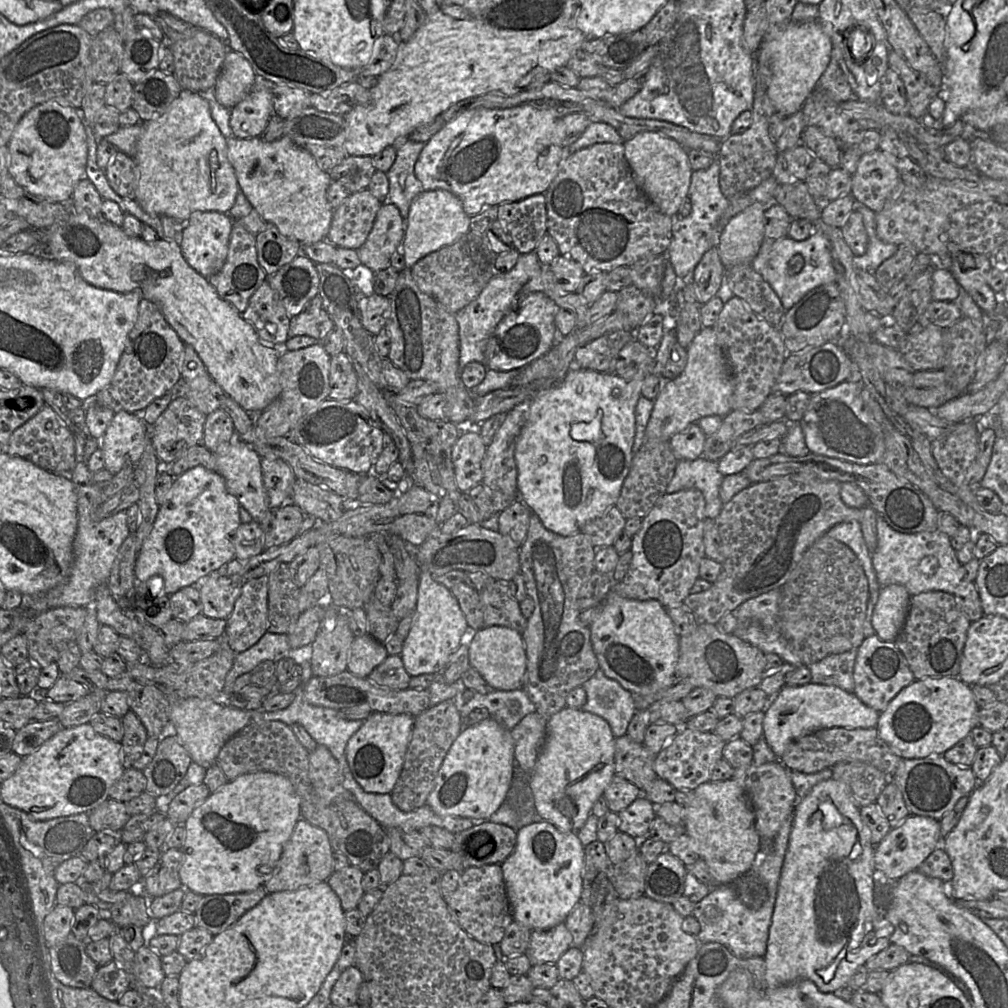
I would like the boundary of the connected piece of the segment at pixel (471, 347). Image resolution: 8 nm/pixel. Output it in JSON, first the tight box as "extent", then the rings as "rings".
{"extent":[455,250,542,370],"rings":[[[536,250],[521,254],[511,271],[500,276],[494,274],[479,296],[455,315],[459,327],[459,366],[461,370],[471,362],[484,364],[484,352],[488,339],[498,323],[509,312],[517,308],[522,287],[534,275],[538,275],[542,268]]]}

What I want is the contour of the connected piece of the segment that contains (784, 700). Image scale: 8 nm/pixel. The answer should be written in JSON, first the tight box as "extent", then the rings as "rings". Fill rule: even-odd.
{"extent":[763,683,880,758],"rings":[[[814,683],[785,686],[769,700],[764,713],[763,736],[778,758],[781,758],[787,746],[798,738],[832,727],[873,728],[876,727],[880,714],[861,702],[853,692],[846,692],[834,685]]]}

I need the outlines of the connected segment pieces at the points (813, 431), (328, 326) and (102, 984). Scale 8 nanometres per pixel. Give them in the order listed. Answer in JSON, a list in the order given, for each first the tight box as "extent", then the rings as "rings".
[{"extent":[800,381,885,465],"rings":[[[844,381],[835,387],[810,394],[807,410],[800,421],[804,442],[810,453],[859,465],[881,462],[885,452],[883,431],[865,406],[862,389],[862,381]]]},{"extent":[288,310,334,341],"rings":[[[321,310],[320,313],[302,311],[290,319],[288,339],[306,335],[323,341],[334,329],[333,321],[324,310]]]},{"extent":[90,960,131,1001],"rings":[[[112,960],[97,968],[90,987],[100,996],[117,1001],[131,987],[131,976]]]}]

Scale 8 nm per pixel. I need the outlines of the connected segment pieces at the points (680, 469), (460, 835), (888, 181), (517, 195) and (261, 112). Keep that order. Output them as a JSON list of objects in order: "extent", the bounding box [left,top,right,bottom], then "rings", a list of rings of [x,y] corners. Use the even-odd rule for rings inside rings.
[{"extent":[665,457,724,520],"rings":[[[703,457],[696,460],[678,460],[675,474],[665,494],[688,489],[699,490],[705,499],[706,518],[715,520],[724,505],[719,495],[724,477],[718,470],[717,462]]]},{"extent":[450,821,517,868],"rings":[[[490,821],[479,822],[453,834],[455,838],[450,850],[461,857],[465,868],[501,865],[517,842],[517,831]]]},{"extent":[850,149,900,213],"rings":[[[877,149],[861,156],[852,176],[850,195],[877,213],[883,209],[900,182],[898,170]]]},{"extent":[414,105,564,217],"rings":[[[518,105],[505,109],[479,107],[465,111],[447,122],[439,132],[425,143],[414,167],[415,176],[426,191],[442,189],[457,196],[462,202],[465,213],[471,217],[479,214],[488,207],[499,206],[507,202],[517,202],[535,194],[544,194],[556,177],[559,171],[559,165],[563,159],[564,130],[561,118],[562,117],[556,117],[546,108],[531,105]]]},{"extent":[230,76,275,139],"rings":[[[256,76],[247,97],[231,109],[230,126],[238,139],[259,138],[270,117],[275,114],[272,103],[272,84]]]}]

